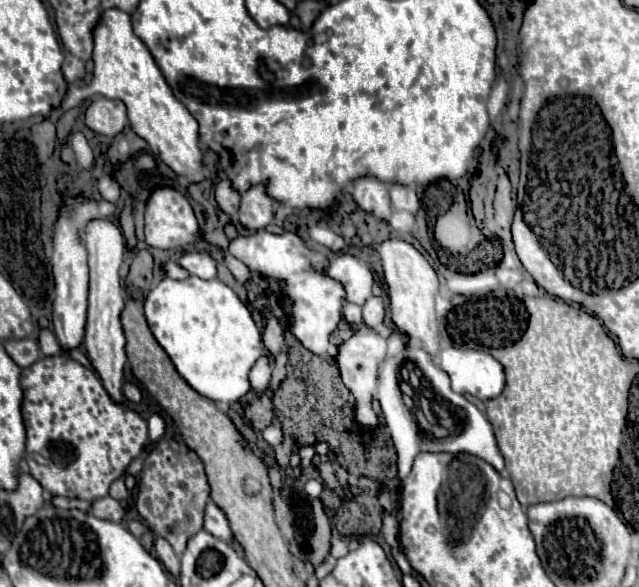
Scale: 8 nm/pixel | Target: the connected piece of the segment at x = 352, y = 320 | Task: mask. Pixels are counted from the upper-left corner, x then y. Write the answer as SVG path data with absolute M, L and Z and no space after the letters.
M347 303L345 309L343 309L343 317L349 325L359 325L363 323L363 315L361 315L361 305L351 305Z

